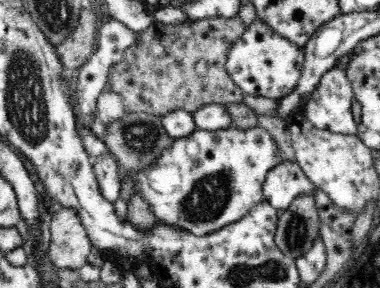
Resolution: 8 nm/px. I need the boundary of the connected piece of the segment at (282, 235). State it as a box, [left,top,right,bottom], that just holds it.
[275,195,320,258]

